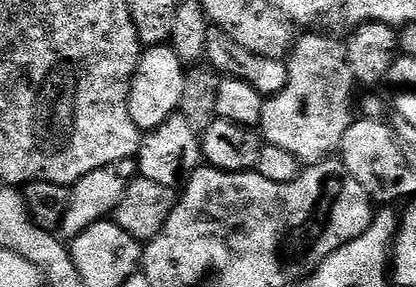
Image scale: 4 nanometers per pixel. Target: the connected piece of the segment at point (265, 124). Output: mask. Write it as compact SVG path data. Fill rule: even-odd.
M301 34L290 52L287 65L286 89L265 98L258 130L265 143L288 150L294 157L298 157L302 165L325 163L339 152L342 137L346 137L346 129L350 129L350 125L354 122L352 94L358 91L358 84L350 69L347 46L341 40L339 43L328 35Z

